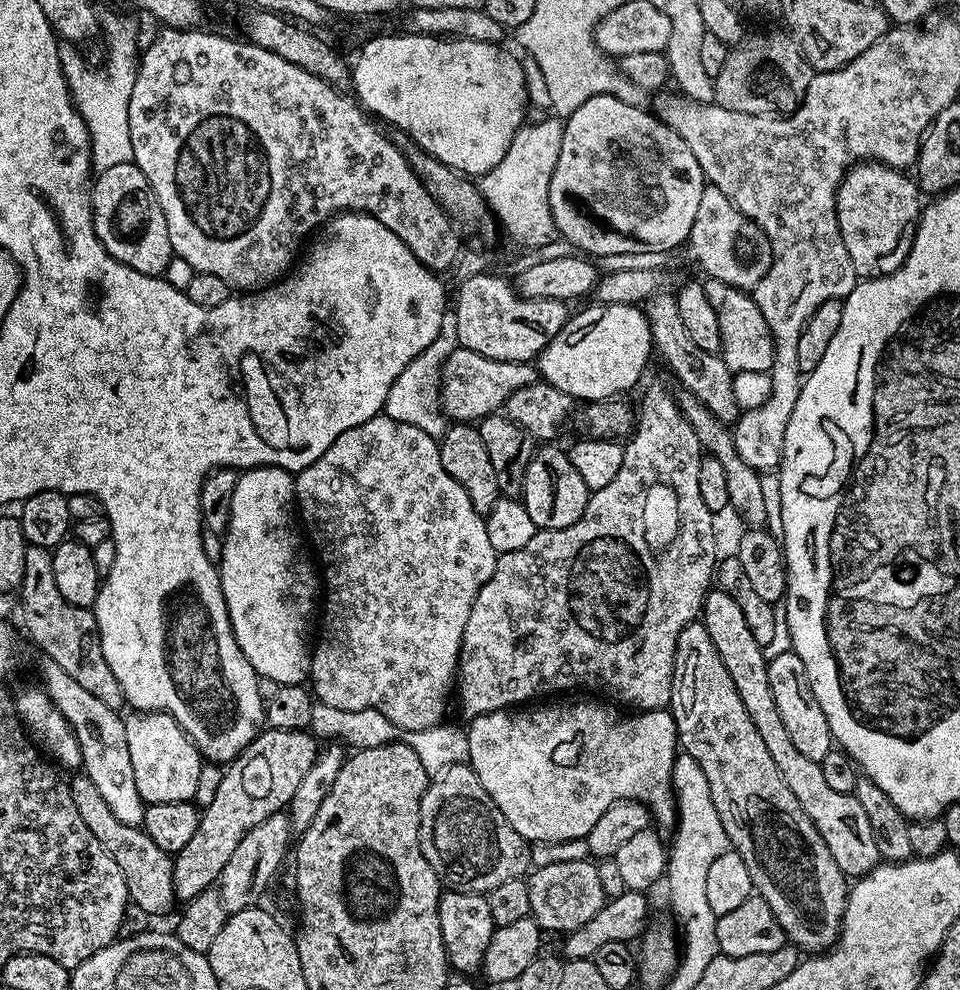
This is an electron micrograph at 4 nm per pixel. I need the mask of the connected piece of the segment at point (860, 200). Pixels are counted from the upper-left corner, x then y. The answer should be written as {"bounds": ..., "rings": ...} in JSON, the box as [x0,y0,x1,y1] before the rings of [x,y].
{"bounds":[836,160,920,277],"rings":[[[877,160],[854,164],[844,173],[836,195],[838,230],[842,234],[842,242],[846,242],[846,254],[850,254],[850,262],[854,262],[857,277],[888,276],[906,262],[916,237],[916,225],[920,223],[920,199],[920,186],[907,171],[879,164]]]}

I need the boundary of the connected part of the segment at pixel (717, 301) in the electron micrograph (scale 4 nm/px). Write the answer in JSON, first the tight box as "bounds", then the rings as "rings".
{"bounds":[703,278,774,373],"rings":[[[711,278],[703,281],[706,298],[710,298],[710,306],[714,306],[714,314],[718,314],[718,324],[722,329],[723,346],[720,355],[732,373],[766,372],[771,373],[774,362],[774,342],[770,334],[770,326],[766,326],[766,318],[762,318],[762,310],[758,310],[756,301],[743,288],[735,288],[721,280]]]}

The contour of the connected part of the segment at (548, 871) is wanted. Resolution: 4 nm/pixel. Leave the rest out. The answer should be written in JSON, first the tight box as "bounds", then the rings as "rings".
{"bounds":[527,859,606,934],"rings":[[[591,859],[557,862],[535,869],[527,877],[530,890],[531,917],[545,933],[567,934],[586,926],[598,910],[602,910],[606,897],[602,890],[602,878],[598,878],[598,867]]]}

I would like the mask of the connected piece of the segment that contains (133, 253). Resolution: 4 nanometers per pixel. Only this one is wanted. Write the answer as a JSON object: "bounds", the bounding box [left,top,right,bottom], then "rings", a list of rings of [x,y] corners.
{"bounds":[92,163,173,277],"rings":[[[136,163],[110,166],[110,170],[99,173],[92,185],[92,225],[98,242],[108,255],[118,262],[130,266],[130,270],[138,270],[147,276],[163,277],[166,266],[173,258],[170,234],[166,230],[166,218],[162,214],[162,206],[142,170]]]}

